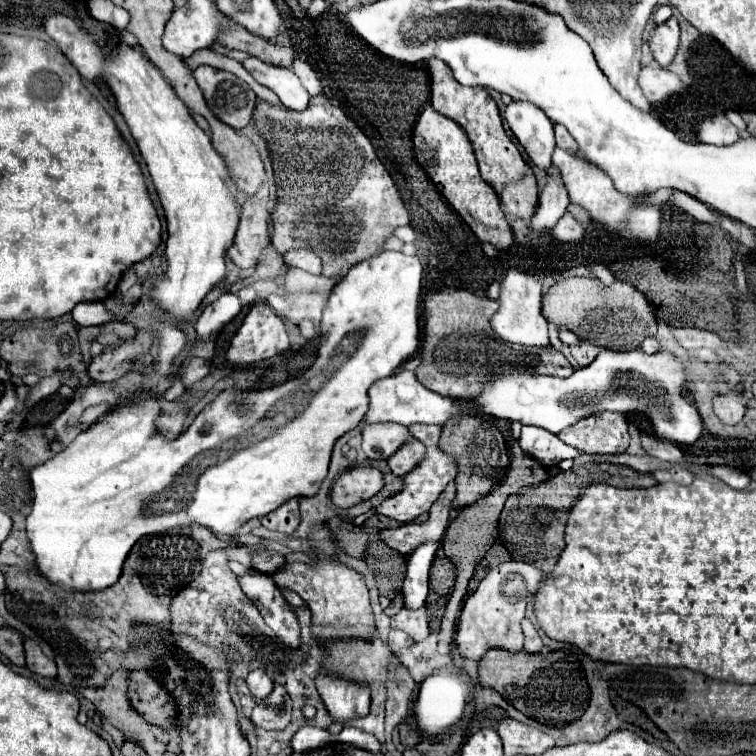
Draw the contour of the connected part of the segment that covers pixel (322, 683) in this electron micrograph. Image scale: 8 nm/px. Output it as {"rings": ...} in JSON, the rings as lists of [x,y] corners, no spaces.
{"rings":[[[318,677],[316,681],[322,703],[326,705],[334,723],[330,733],[340,733],[344,721],[360,719],[370,713],[370,689],[364,685],[350,685],[348,681],[334,681],[334,677]]]}

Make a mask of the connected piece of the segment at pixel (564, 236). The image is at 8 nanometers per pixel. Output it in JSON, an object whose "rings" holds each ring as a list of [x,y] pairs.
{"rings":[[[566,213],[558,225],[552,229],[552,237],[558,241],[558,243],[572,243],[572,241],[580,241],[584,235],[582,231],[582,225],[570,215]]]}

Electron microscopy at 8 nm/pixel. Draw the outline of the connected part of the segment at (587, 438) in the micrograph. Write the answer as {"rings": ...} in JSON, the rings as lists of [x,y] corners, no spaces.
{"rings":[[[604,411],[586,417],[558,433],[570,447],[590,455],[620,455],[628,447],[628,425],[620,413]]]}

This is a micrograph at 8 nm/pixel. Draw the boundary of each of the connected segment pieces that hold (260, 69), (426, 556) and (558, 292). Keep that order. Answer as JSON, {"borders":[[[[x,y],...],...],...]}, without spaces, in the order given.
{"borders":[[[[248,57],[244,61],[244,67],[250,71],[250,75],[258,83],[272,89],[288,109],[304,111],[308,107],[310,95],[292,69],[274,67],[274,65],[260,61],[260,59],[254,59],[254,57]]],[[[428,541],[408,555],[408,571],[402,585],[404,603],[408,609],[420,609],[426,605],[430,567],[438,547],[440,547],[438,541]]],[[[568,277],[554,283],[542,301],[544,317],[558,327],[566,327],[574,331],[580,339],[586,339],[594,345],[614,349],[614,351],[630,351],[640,347],[644,337],[656,335],[656,315],[648,297],[638,291],[632,283],[614,279],[612,285],[604,285],[596,277]]]]}

